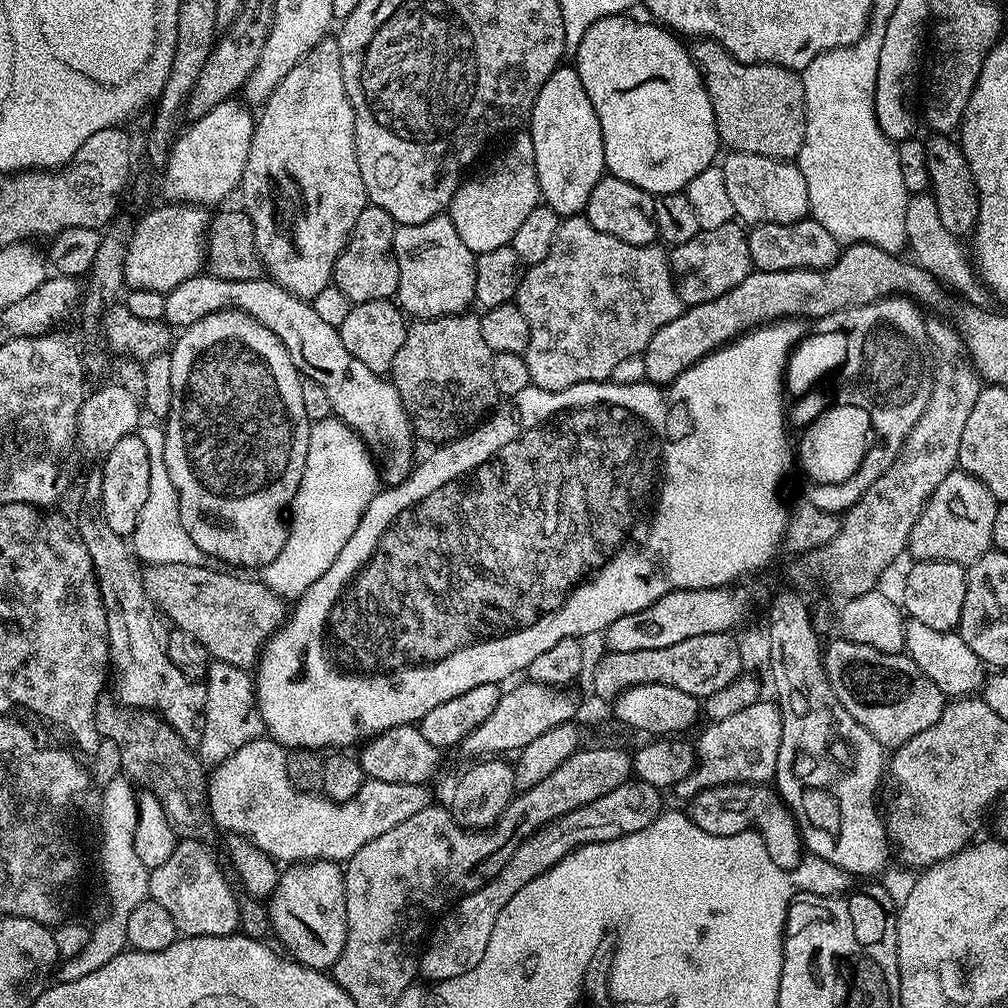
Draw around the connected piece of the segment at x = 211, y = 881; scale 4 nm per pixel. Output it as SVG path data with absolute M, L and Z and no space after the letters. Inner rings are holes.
M181 839L176 845L174 854L162 862L162 866L151 869L148 873L148 895L163 906L170 918L174 918L174 926L177 933L184 936L231 936L237 931L240 924L240 904L224 877L218 861L212 857L207 843L198 840Z

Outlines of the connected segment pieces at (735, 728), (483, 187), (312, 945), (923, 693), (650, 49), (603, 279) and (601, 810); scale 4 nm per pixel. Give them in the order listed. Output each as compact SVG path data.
M767 698L755 700L750 706L738 710L721 720L713 720L708 729L700 736L700 741L695 741L696 765L675 784L674 792L684 799L691 801L702 790L722 786L723 784L763 784L767 785L775 777L776 763L778 762L779 743L782 742L783 714L780 705Z
M517 131L509 140L512 141L504 160L493 166L489 176L465 179L446 209L447 216L454 222L454 230L458 230L458 238L477 254L509 247L518 226L522 226L530 210L542 200L531 131Z
M314 860L285 867L269 896L268 920L284 943L283 951L308 968L331 970L346 946L348 933L341 865L335 860Z
M837 638L823 649L825 674L842 706L883 745L885 749L902 747L926 726L934 726L942 714L946 697L918 670L907 654L886 654L874 646L862 646Z
M621 14L618 16L607 16L590 30L582 38L582 42L574 50L574 67L578 78L582 78L582 86L586 86L586 94L590 94L590 106L598 114L598 122L602 126L602 142L604 143L604 166L611 175L622 178L622 182L630 182L630 186L638 186L642 190L651 192L653 197L665 196L671 192L684 192L687 189L690 178L695 178L697 174L702 174L702 170L713 167L717 163L716 151L722 148L720 135L716 129L716 119L714 110L710 106L708 91L704 85L704 78L700 74L696 61L693 60L691 51L686 47L685 41L677 33L661 26L656 22L644 20L631 20L631 15Z
M583 215L561 219L558 234L554 234L554 246L550 246L550 254L546 254L546 258L542 258L542 262L531 265L521 275L520 285L516 288L514 303L518 306L518 310L522 310L522 314L526 314L526 322L530 326L530 342L522 355L535 387L546 390L549 394L555 394L570 386L578 386L595 380L607 381L611 377L608 375L619 364L626 363L631 356L639 357L650 342L650 338L654 338L654 334L658 334L658 330L662 330L662 326L666 326L666 322L674 322L674 318L678 318L684 313L686 305L678 294L676 281L672 279L670 256L667 251L663 252L663 250L665 251L659 243L634 246L630 242L622 242L622 238L614 238L614 234L602 234L602 230L594 230L594 226L590 226L590 222Z
M633 778L618 786L618 790L610 790L610 794L602 794L602 798L594 798L594 802L584 804L578 810L570 810L565 816L541 826L533 836L519 844L496 877L451 905L450 911L439 921L441 924L431 929L430 939L420 953L419 975L425 981L439 982L458 978L458 974L466 974L466 970L474 970L474 966L482 962L482 954L486 954L490 933L494 931L498 914L502 914L502 906L506 906L506 902L510 902L526 882L550 870L562 857L575 853L581 844L610 842L614 838L646 830L646 826L661 814L660 796L661 789Z

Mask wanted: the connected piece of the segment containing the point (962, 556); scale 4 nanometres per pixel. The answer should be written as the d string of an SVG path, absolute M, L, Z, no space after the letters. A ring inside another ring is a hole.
M959 470L946 474L938 490L930 494L914 530L908 535L907 551L912 551L912 560L945 560L955 564L970 565L983 552L992 548L994 514L998 501L978 478Z

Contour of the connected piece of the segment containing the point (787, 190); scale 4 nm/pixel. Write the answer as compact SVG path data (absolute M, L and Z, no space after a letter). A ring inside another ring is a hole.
M729 151L727 155L722 160L726 190L730 194L730 202L734 202L736 216L745 225L793 224L809 219L810 194L807 193L806 180L796 162L775 160L749 152Z

